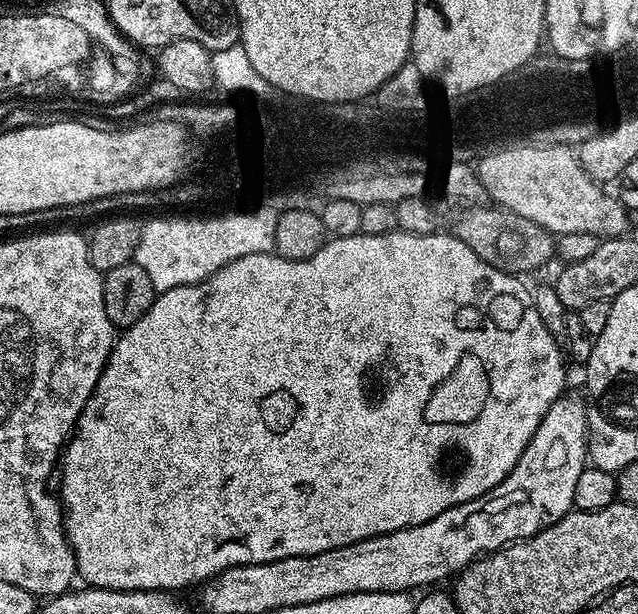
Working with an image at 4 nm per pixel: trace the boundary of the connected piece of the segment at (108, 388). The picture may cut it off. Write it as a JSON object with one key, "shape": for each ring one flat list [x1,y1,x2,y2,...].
{"shape":[[393,232,382,236,358,233,345,238,333,237,331,240,325,241,324,246,318,252,314,252,312,258,301,262,282,258,275,252,242,256,241,259,226,264,206,280,157,293,154,304,146,312,146,316,142,316,142,320,127,327,117,337,116,345,110,352,108,363,104,365,98,384,94,388,90,400,84,405,84,411,80,413,80,418,76,421,75,431,62,451,62,461,58,466,61,498,59,501,62,503,64,532,76,557,77,575,81,579,85,578,88,581,85,583,89,587,98,590,181,592,180,590,186,589,187,586,194,585,193,587,195,587,197,584,203,584,213,578,215,574,220,574,223,570,229,570,235,566,266,564,294,556,314,556,318,552,330,552,334,548,342,548,346,544,354,544,358,540,398,532,407,526,426,524,426,520,434,520,434,516,490,492,512,471,514,464,518,464,526,444,530,444,530,436,534,436,538,424,542,424,542,416,546,416,550,404,554,404,554,400,558,400,558,396,565,393,566,390,566,386,564,386,566,358,562,353,561,343,558,341,557,335,551,334,546,328,542,316,538,316,536,305,532,302,533,291,527,290,520,281,521,279,517,275,487,263,451,232,445,232,445,234,443,232,435,234]]}

